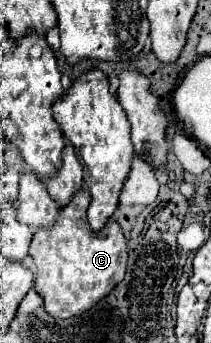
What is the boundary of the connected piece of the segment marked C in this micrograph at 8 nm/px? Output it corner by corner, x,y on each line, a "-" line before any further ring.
80,188
74,192
72,200
60,208
54,226
38,228
30,244
30,256
36,266
34,288
42,294
46,312
56,318
76,316
92,308
92,304
104,298
126,272
128,248
120,224
110,218
100,232
94,232
86,218
88,204
88,190

